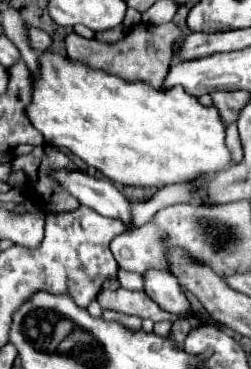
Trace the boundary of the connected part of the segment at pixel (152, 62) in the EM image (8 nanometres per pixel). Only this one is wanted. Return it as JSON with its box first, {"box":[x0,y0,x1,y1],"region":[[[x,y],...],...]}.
{"box":[65,24,181,88],"region":[[[137,24],[131,30],[127,30],[125,38],[117,44],[105,44],[97,40],[85,40],[83,36],[71,32],[65,38],[65,48],[67,48],[67,58],[73,62],[83,62],[89,68],[109,72],[113,76],[119,76],[123,80],[143,80],[153,88],[161,88],[167,72],[169,72],[169,62],[173,56],[173,44],[179,40],[181,32],[175,24]]]}

